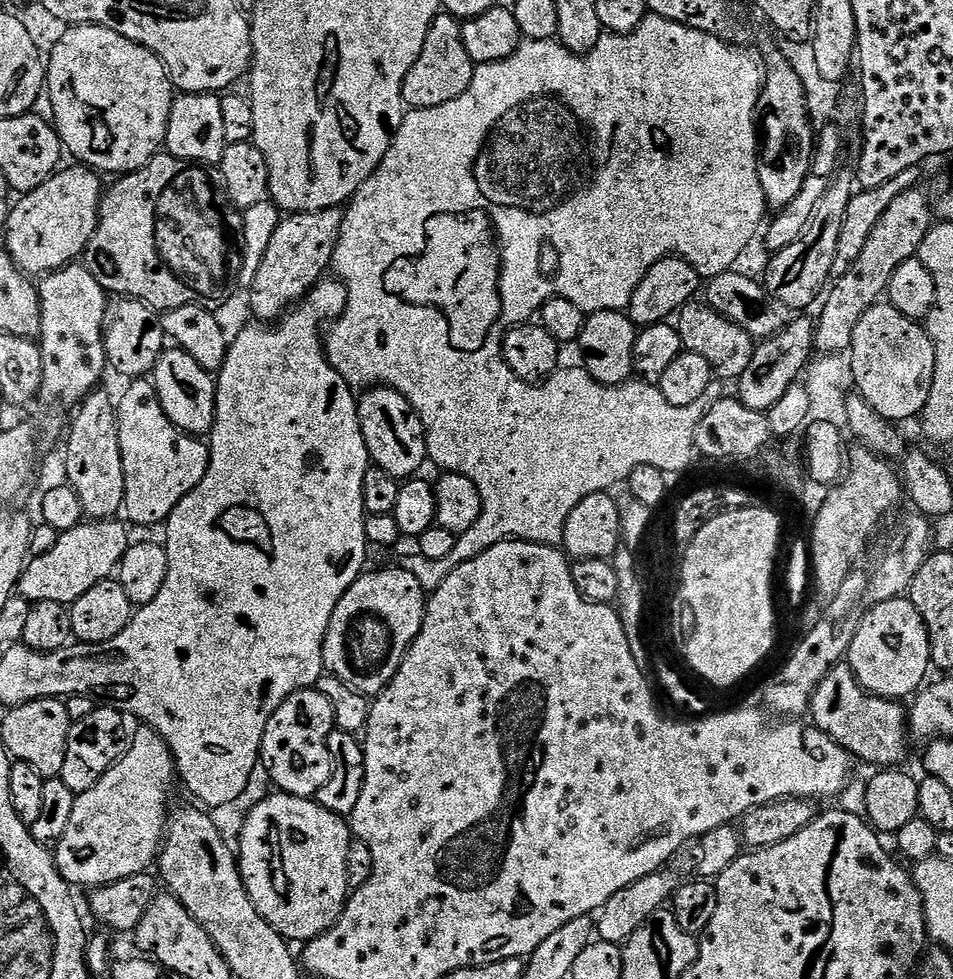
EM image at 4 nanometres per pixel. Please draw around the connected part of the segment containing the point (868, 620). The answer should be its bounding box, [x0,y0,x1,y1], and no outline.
[846,598,932,702]

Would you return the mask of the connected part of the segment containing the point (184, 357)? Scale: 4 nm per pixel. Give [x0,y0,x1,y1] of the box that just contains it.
[150,346,216,437]

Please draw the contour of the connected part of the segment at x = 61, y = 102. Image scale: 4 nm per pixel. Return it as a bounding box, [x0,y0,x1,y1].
[46,24,174,174]

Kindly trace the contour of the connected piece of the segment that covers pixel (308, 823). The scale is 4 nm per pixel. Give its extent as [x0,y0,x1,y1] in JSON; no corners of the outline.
[238,791,353,942]

